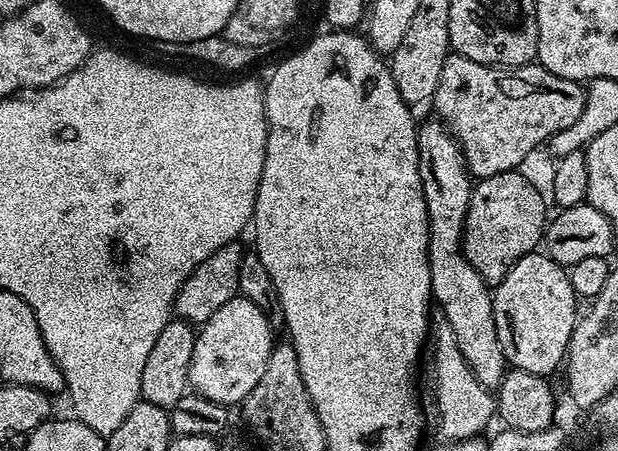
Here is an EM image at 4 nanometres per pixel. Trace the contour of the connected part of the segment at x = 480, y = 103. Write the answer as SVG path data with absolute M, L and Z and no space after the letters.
M451 54L448 55L441 70L441 78L437 82L437 90L433 97L434 104L434 115L459 144L468 172L472 177L482 178L516 171L520 167L519 163L542 140L543 143L550 141L559 131L573 126L585 110L586 91L580 81L561 78L545 70L538 62L520 64L517 68L504 68L494 64L473 62L473 58Z

